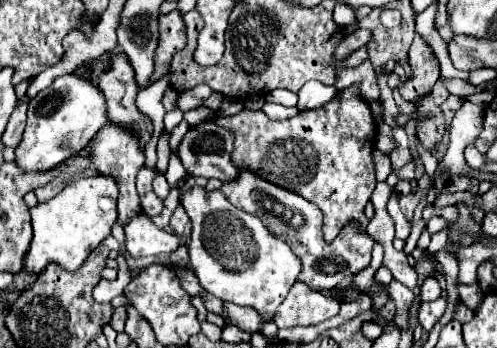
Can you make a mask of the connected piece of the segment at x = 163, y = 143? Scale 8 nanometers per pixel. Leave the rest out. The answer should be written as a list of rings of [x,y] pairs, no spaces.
[[[164,129],[158,139],[158,173],[166,173],[168,159],[170,159],[170,135]]]

